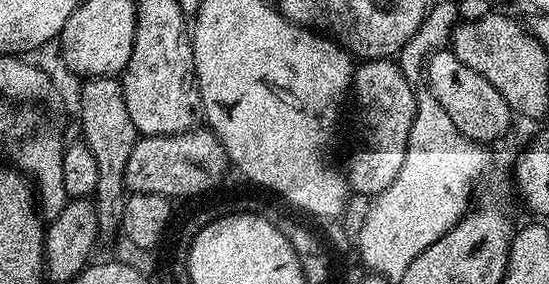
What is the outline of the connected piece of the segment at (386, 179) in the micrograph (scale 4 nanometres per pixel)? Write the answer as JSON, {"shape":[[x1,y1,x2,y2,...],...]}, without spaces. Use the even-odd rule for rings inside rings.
{"shape":[[387,58,364,60,355,67,351,89,354,98,364,109,364,127,360,130,360,143,348,158,346,181,351,193,375,196,386,192,398,172,402,172,402,160,406,160,410,128,416,115,417,87,408,79,395,61]]}

